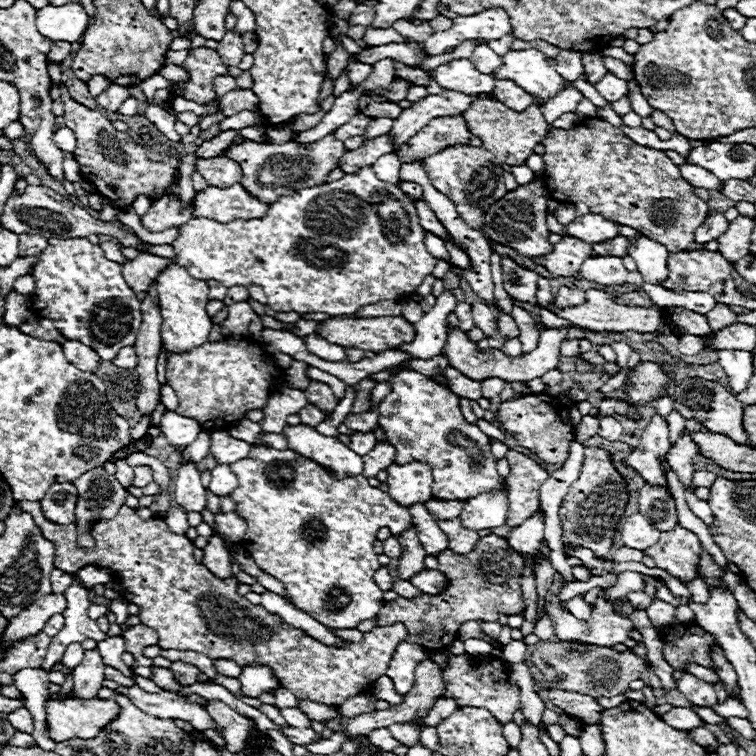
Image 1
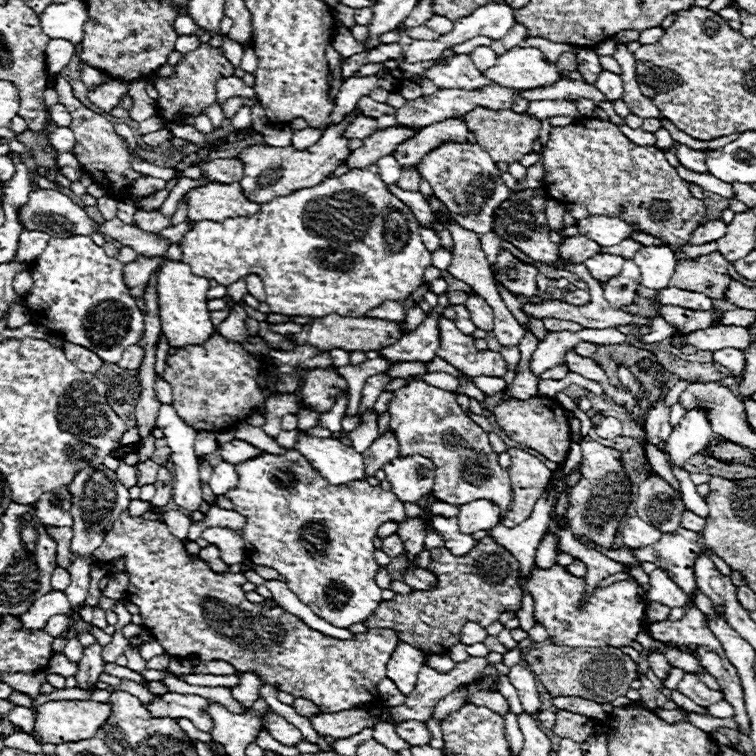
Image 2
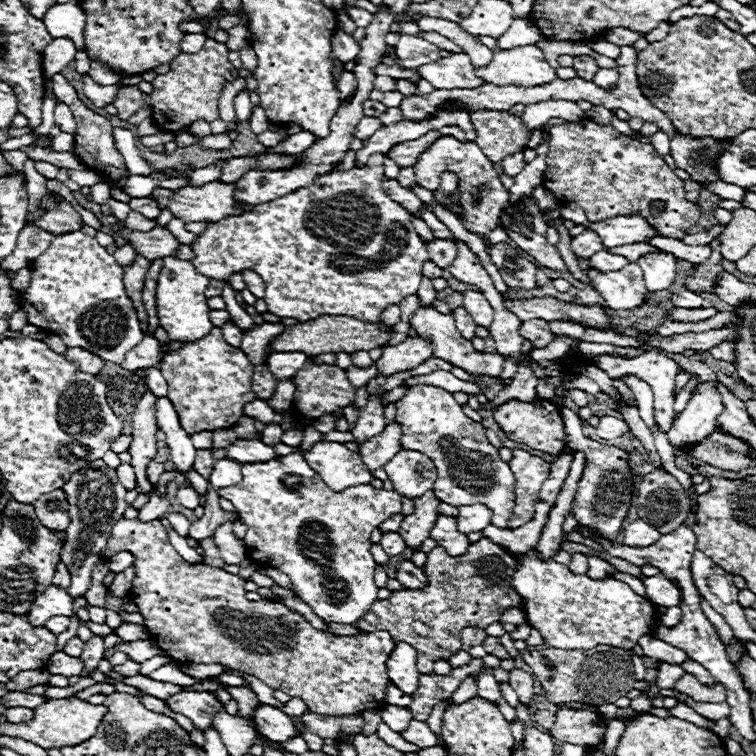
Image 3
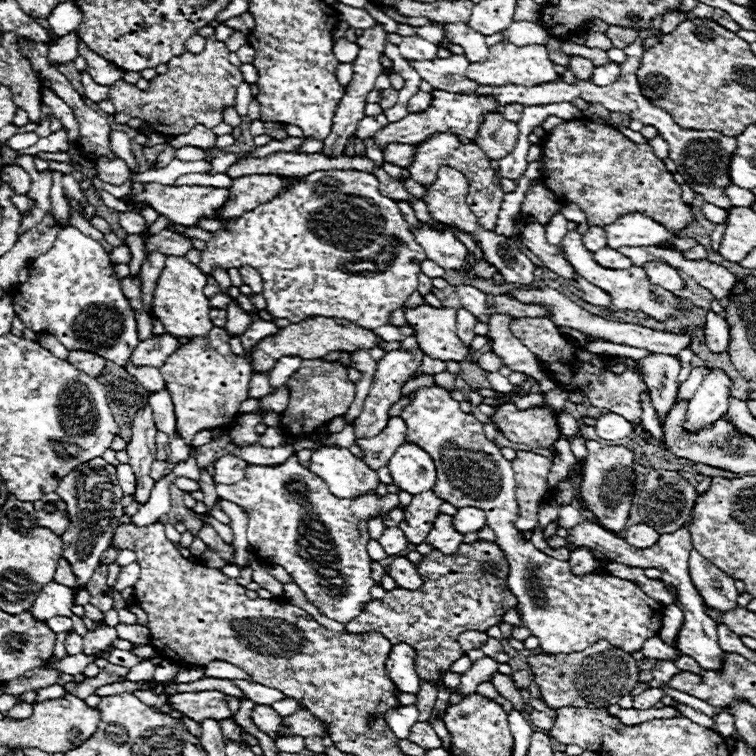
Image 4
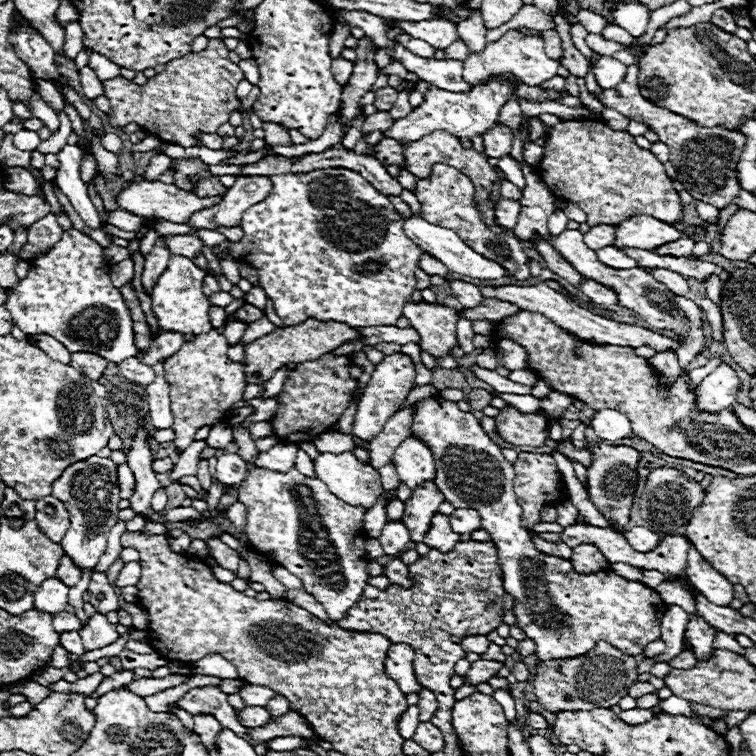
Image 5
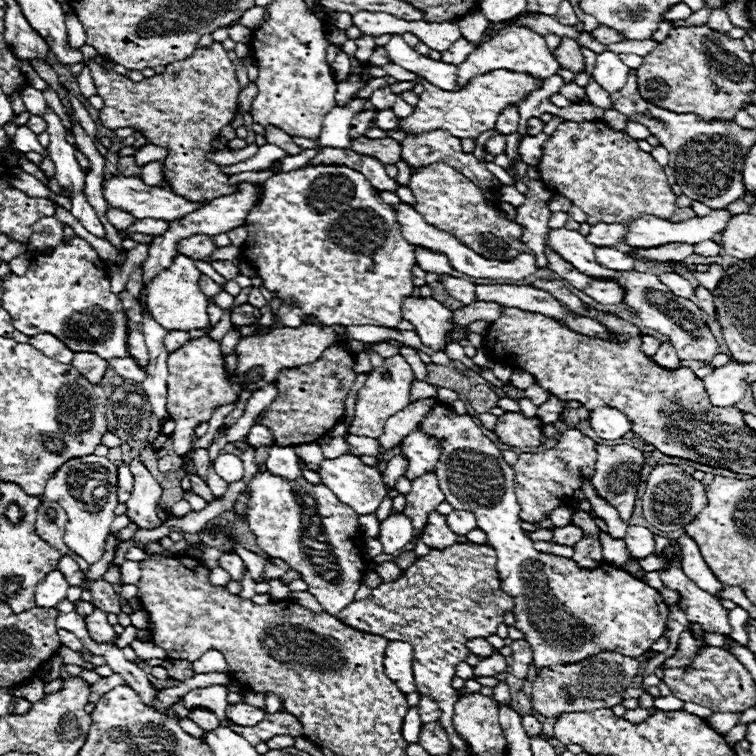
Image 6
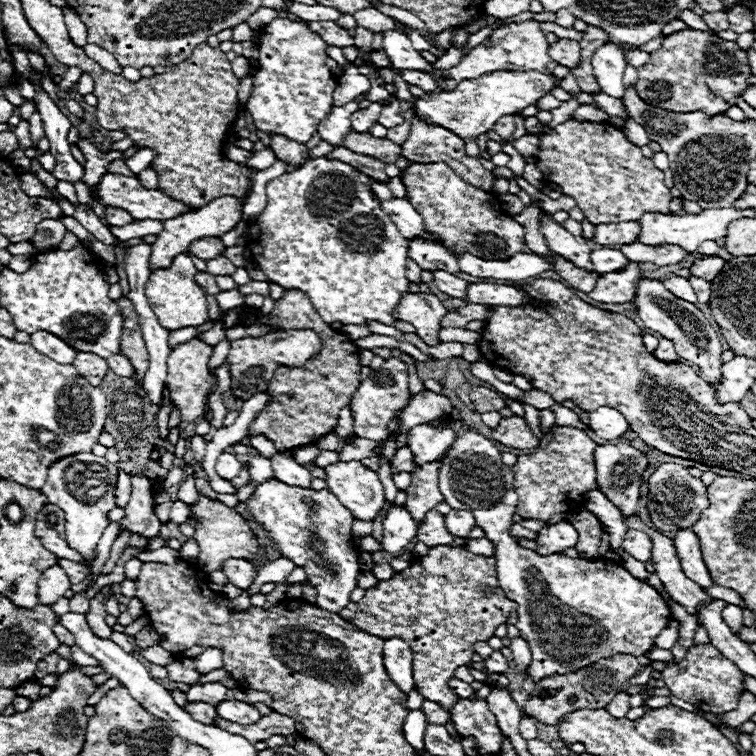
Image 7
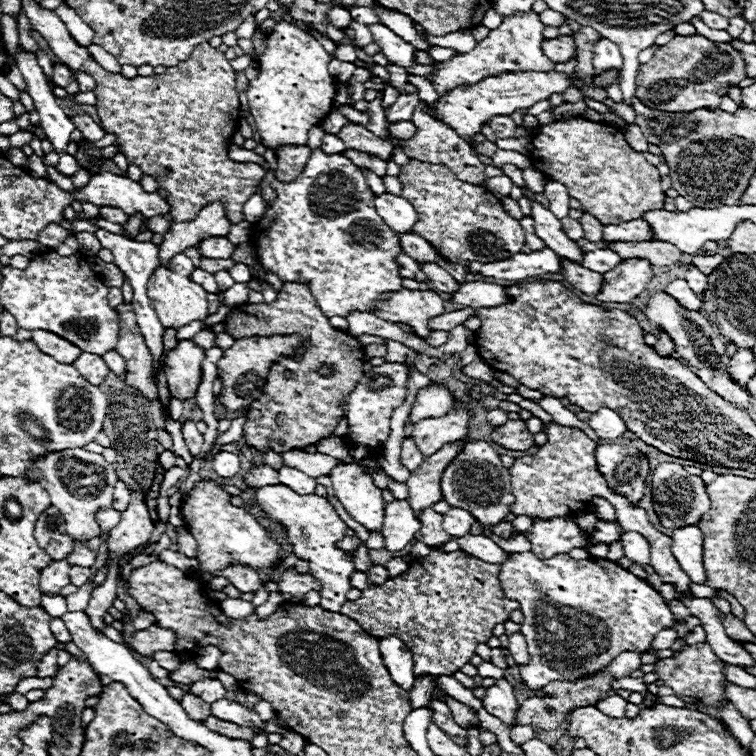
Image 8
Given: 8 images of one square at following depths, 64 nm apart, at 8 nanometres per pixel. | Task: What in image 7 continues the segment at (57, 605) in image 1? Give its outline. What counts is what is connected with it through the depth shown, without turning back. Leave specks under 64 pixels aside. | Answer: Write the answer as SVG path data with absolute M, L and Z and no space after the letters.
M56 564L48 568L38 582L38 602L42 606L50 606L58 598L62 598L68 588L70 588L70 582L68 582L66 572Z

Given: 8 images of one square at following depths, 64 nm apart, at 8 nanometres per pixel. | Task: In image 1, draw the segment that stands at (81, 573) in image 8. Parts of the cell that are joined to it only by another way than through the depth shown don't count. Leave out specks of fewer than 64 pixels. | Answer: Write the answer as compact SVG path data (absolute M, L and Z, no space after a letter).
M58 568L52 570L50 580L52 580L52 592L54 594L64 594L70 588L70 584L72 584L72 576L62 572L62 570L58 570Z

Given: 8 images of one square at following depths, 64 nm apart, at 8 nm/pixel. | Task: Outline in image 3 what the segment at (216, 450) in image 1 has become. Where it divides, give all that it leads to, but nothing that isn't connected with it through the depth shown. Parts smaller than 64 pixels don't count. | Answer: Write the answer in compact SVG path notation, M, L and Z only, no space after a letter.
M236 440L226 448L226 458L236 460L236 462L266 462L274 458L276 454L272 452L270 446L256 442L256 440Z

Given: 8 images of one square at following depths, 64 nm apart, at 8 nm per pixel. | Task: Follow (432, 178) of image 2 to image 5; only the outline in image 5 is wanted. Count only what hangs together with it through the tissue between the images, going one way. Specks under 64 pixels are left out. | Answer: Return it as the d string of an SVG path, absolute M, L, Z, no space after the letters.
M434 132L434 134L428 134L426 138L418 140L418 142L410 142L410 144L404 144L404 156L406 156L406 162L404 162L404 168L414 174L416 178L426 178L430 176L432 172L432 166L434 164L448 164L448 166L454 166L458 170L462 170L462 174L466 174L472 184L474 184L474 190L478 194L478 210L482 210L482 220L492 226L496 222L494 218L494 212L496 212L496 202L500 200L500 178L496 174L496 170L488 164L488 156L482 154L482 152L476 152L474 148L464 148L460 144L458 138L454 138L452 134L446 134L446 132Z

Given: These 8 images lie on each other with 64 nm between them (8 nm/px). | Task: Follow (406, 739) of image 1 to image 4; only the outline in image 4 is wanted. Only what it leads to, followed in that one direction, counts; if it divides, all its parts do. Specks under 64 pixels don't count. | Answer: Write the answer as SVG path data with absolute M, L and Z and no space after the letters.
M416 722L410 730L410 736L408 736L410 742L422 746L424 750L432 750L432 748L438 748L442 746L442 740L436 736L434 728L428 724L428 722Z

